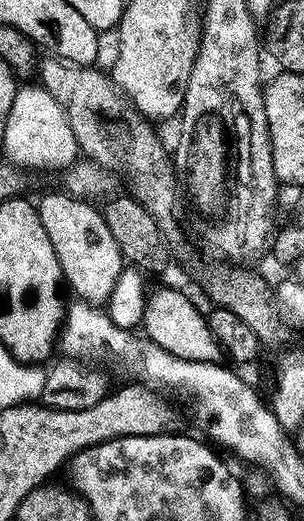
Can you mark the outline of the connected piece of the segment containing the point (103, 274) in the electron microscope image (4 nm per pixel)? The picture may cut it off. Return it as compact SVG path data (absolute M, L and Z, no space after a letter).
M60 193L39 200L38 210L42 229L46 229L50 245L54 245L54 253L58 253L63 282L72 286L77 300L104 305L107 304L119 275L126 268L126 260L118 249L118 241L114 241L114 233L110 233L106 225L101 208L91 205L93 204L87 198Z

